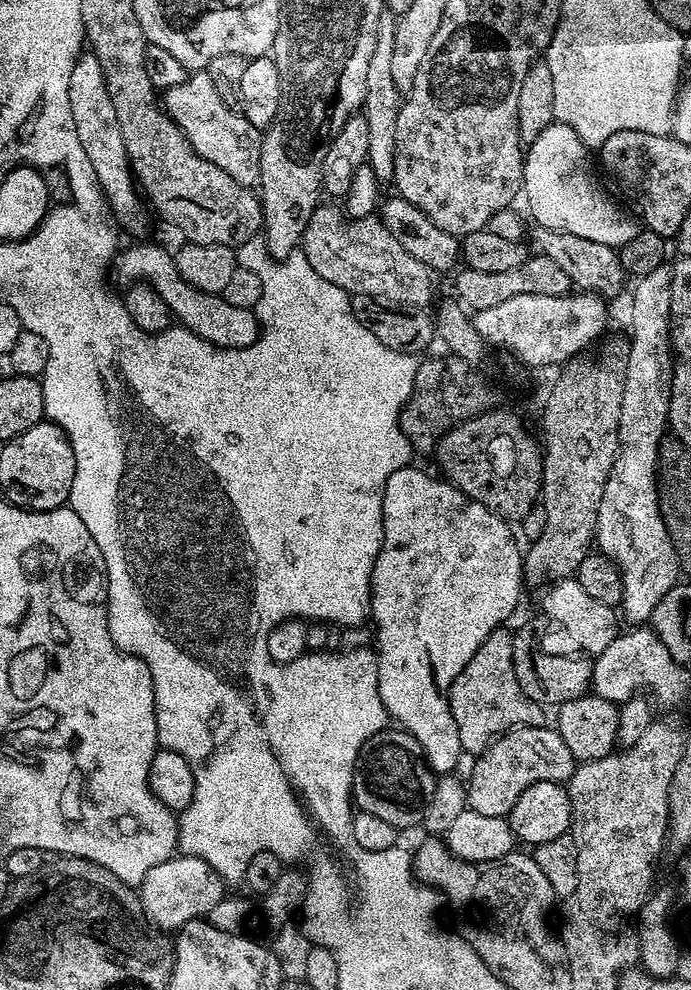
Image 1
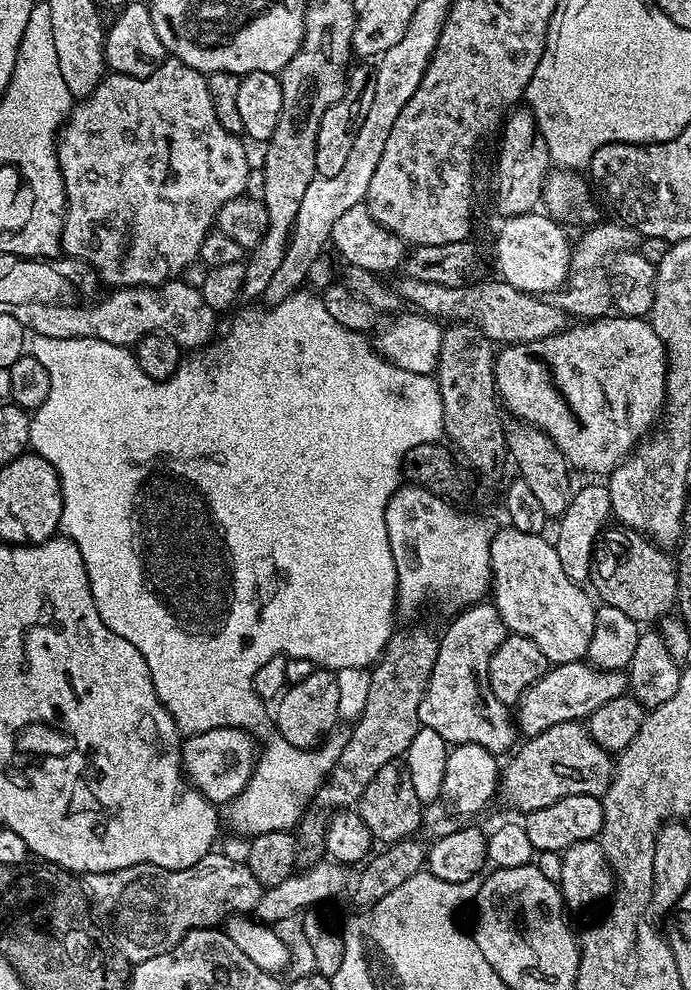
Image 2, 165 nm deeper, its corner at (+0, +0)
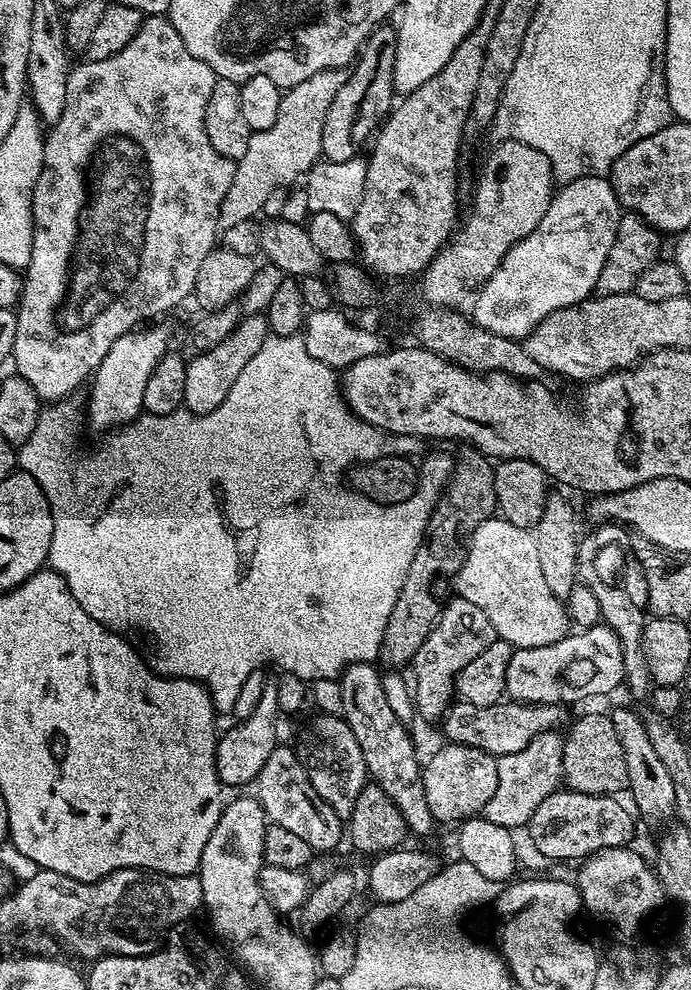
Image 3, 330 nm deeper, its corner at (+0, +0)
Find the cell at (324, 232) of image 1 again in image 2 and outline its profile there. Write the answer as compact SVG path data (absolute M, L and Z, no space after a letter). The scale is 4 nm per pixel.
M404 278L398 287L398 295L401 301L408 303L409 300L412 303L409 305L420 309L425 316L439 318L444 322L471 322L476 327L483 328L488 339L500 346L534 342L565 330L565 314L552 304L551 299L530 292L519 292L503 278L495 279L488 280L485 284L468 282L463 286L447 288L432 282Z

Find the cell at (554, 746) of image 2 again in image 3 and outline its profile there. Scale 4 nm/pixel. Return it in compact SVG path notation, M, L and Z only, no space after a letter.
M592 712L589 716L584 716L581 720L576 720L572 724L572 729L566 732L564 736L564 753L562 754L562 770L564 771L562 780L565 785L571 791L581 792L582 794L594 794L595 796L610 796L613 794L620 794L620 791L625 791L628 783L628 775L626 774L626 758L624 757L624 751L622 750L622 742L618 742L618 734L614 734L614 726L612 725L611 715L604 714L599 716L598 713Z

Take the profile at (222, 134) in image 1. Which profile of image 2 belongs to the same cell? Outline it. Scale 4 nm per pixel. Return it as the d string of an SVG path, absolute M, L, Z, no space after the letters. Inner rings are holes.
M175 58L165 59L163 64L154 69L148 76L127 76L121 72L105 75L104 80L90 95L83 97L68 113L64 127L56 142L56 157L64 183L64 225L60 247L65 257L82 260L89 264L101 281L118 288L154 288L165 284L167 280L175 280L193 263L197 263L204 236L216 223L216 216L226 202L245 195L248 188L248 152L244 149L245 141L235 132L227 132L218 122L218 114L214 114L214 102L210 98L210 90L205 73L194 70ZM176 216L184 228L193 228L200 232L197 236L176 236Z

